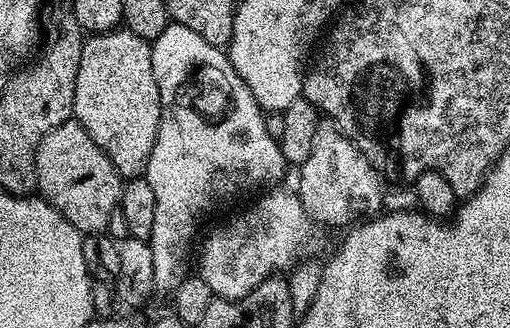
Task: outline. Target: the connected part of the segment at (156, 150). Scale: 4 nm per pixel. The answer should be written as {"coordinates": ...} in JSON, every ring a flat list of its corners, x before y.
{"coordinates":[[171,21,164,28,164,32,160,32,160,36,153,39,150,55,152,56,152,72,158,89,158,103,162,106,162,119,158,125,158,135,154,141,154,147,148,160,148,168,144,175,148,180,148,184,152,184,152,192,156,192,156,217,152,223,152,236,148,241,152,248,154,289,158,292,161,292,161,290,173,292,188,277,189,270,186,269,189,266,191,269,192,254,190,258,190,249,194,246,194,233,197,232,198,225,202,222,202,214,208,213,221,198,226,198,229,194,238,194,241,190,258,190,257,192,262,192,267,188,277,187,281,183,278,181,285,176,286,170,288,171,288,163,284,155,282,155,282,149,278,146,278,139,268,136,266,114,262,107,259,106,258,101,252,96,248,84,244,84,244,80,240,80,236,68,230,63,229,53,223,47,208,44,208,40,204,40,204,36,199,36,197,32,192,32,192,28,184,28,184,24]]}

